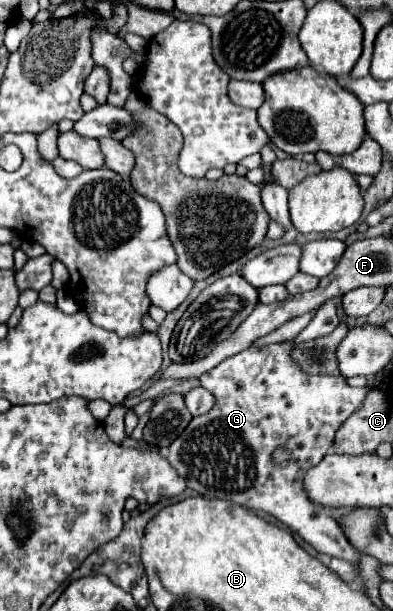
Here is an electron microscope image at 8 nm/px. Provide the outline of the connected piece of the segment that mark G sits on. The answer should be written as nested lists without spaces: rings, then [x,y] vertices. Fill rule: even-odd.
[[[341,298],[327,300],[317,310],[317,316],[309,322],[307,328],[299,332],[295,340],[281,342],[281,344],[277,342],[277,344],[261,346],[261,348],[251,346],[223,360],[209,372],[205,372],[199,380],[201,380],[201,386],[215,396],[215,406],[207,414],[195,416],[189,422],[187,430],[183,430],[183,434],[179,434],[179,438],[175,438],[175,442],[169,446],[167,460],[187,480],[187,488],[199,492],[201,496],[221,498],[233,504],[241,504],[249,510],[263,510],[275,516],[277,520],[281,520],[283,524],[287,524],[315,550],[329,554],[329,556],[345,558],[351,564],[357,564],[359,554],[345,538],[339,522],[333,520],[323,506],[313,504],[305,496],[303,476],[309,468],[319,464],[321,458],[327,454],[327,450],[333,444],[335,432],[361,406],[363,398],[367,396],[367,388],[351,388],[347,386],[343,376],[307,374],[299,370],[299,364],[291,358],[295,346],[299,346],[301,342],[317,338],[317,336],[325,336],[337,328],[339,302]]]

